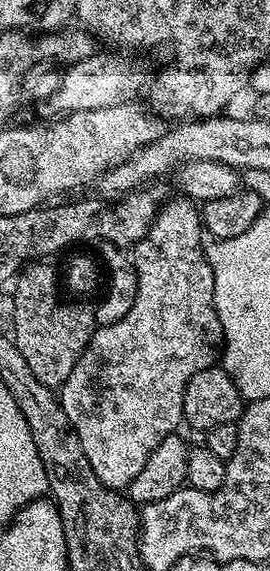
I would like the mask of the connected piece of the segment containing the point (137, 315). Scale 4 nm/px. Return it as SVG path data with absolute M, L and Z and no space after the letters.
M171 198L163 203L161 210L151 221L146 235L132 247L132 266L138 278L136 301L132 301L132 309L128 309L128 313L124 313L124 317L120 317L120 321L99 326L95 330L94 335L88 341L88 345L80 357L80 361L76 361L76 369L72 369L72 373L68 373L68 381L64 381L64 385L60 389L60 402L70 422L70 428L80 437L80 445L84 449L84 457L88 457L88 465L92 465L92 473L96 473L96 477L100 477L100 481L105 487L115 489L129 488L130 482L136 477L136 473L140 473L140 469L144 469L144 461L148 461L148 457L152 457L152 453L161 445L164 437L173 435L179 430L178 423L180 427L180 424L183 422L184 389L188 389L188 381L192 381L192 377L196 372L215 366L216 360L219 358L224 346L222 322L214 308L216 274L212 271L212 265L204 243L202 247L204 228L200 207L197 202L190 198L177 198L174 200Z

